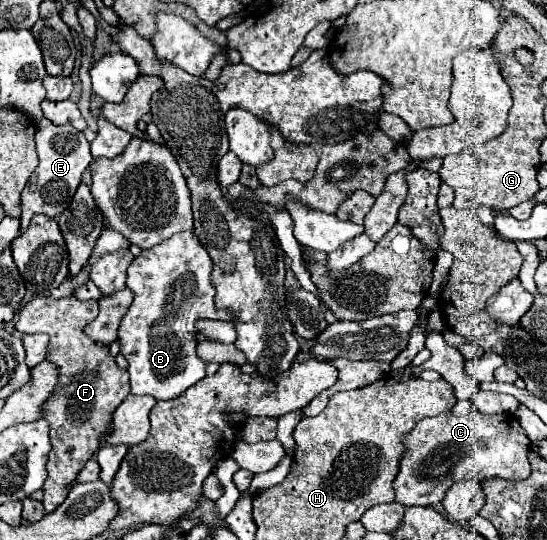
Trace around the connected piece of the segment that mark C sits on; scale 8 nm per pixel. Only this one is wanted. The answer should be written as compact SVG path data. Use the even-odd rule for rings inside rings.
M458 400L449 412L443 412L433 418L423 418L415 424L415 430L407 432L401 438L405 446L405 454L399 464L399 474L393 480L395 502L403 506L435 506L443 500L445 492L453 482L459 480L487 480L487 478L503 478L503 480L525 480L529 476L529 460L527 450L531 446L525 430L521 428L515 416L485 416L471 406L471 400Z

